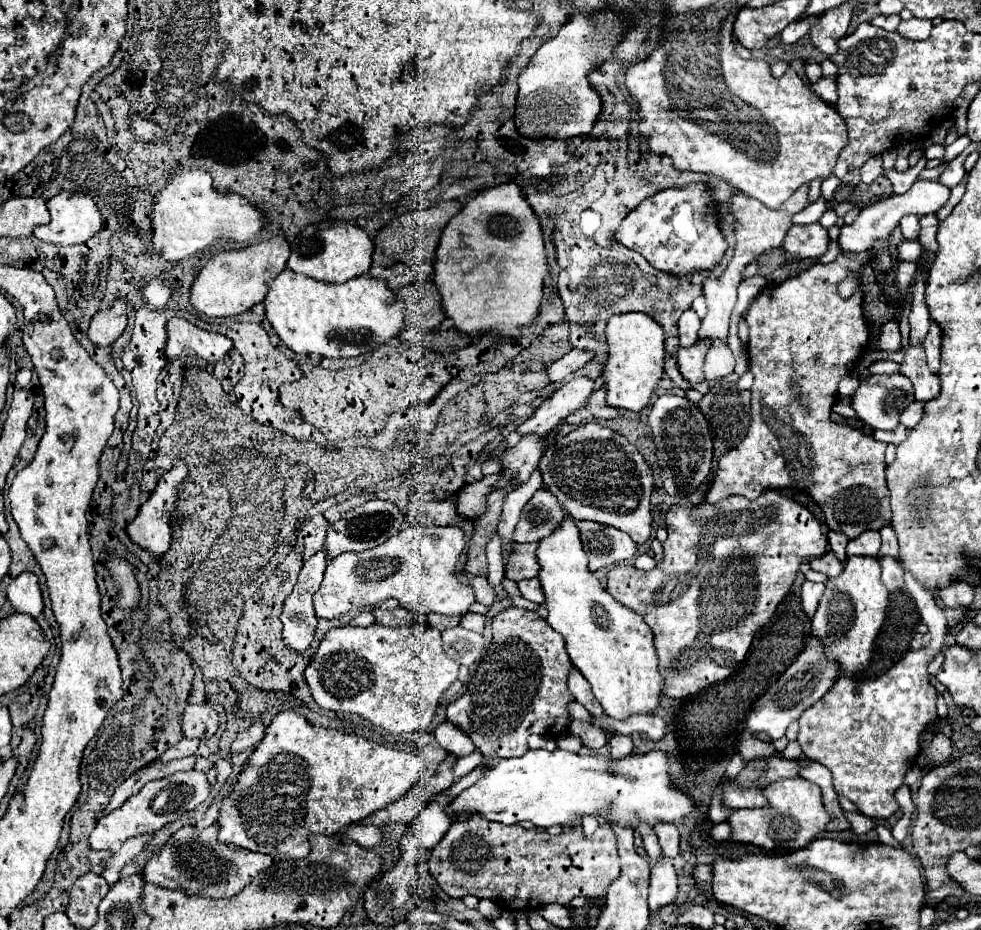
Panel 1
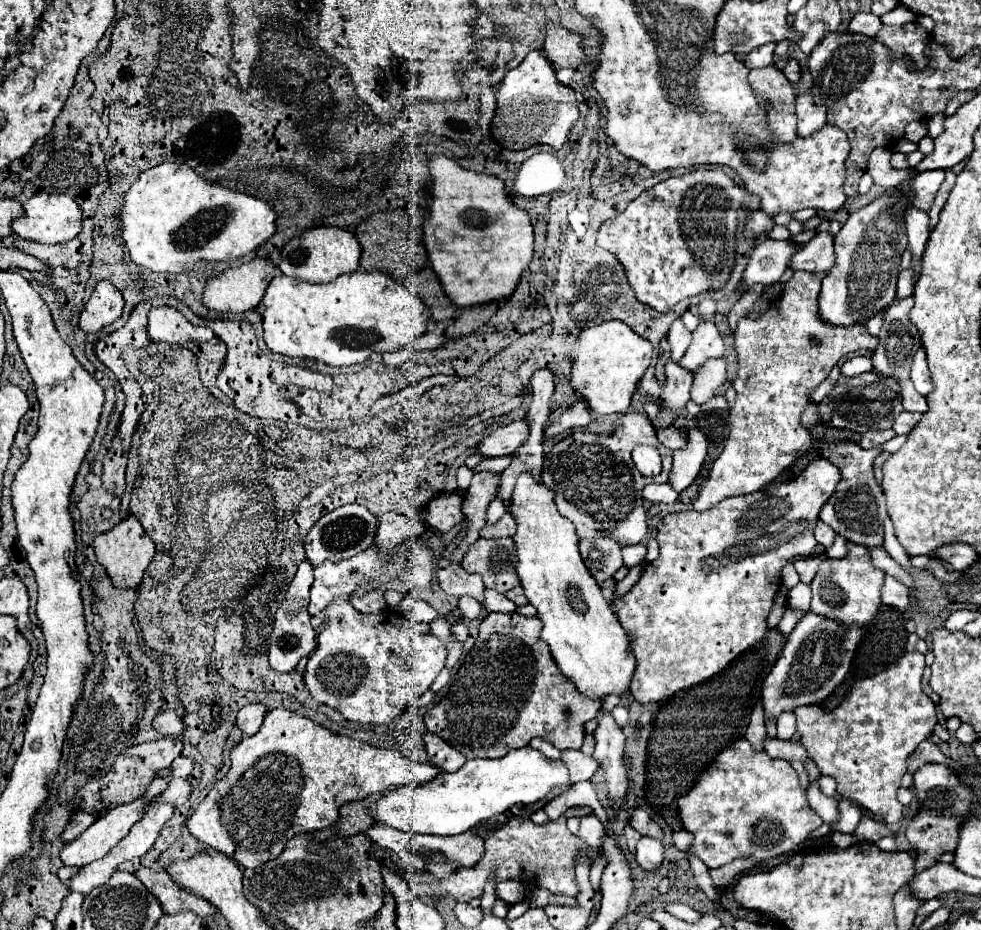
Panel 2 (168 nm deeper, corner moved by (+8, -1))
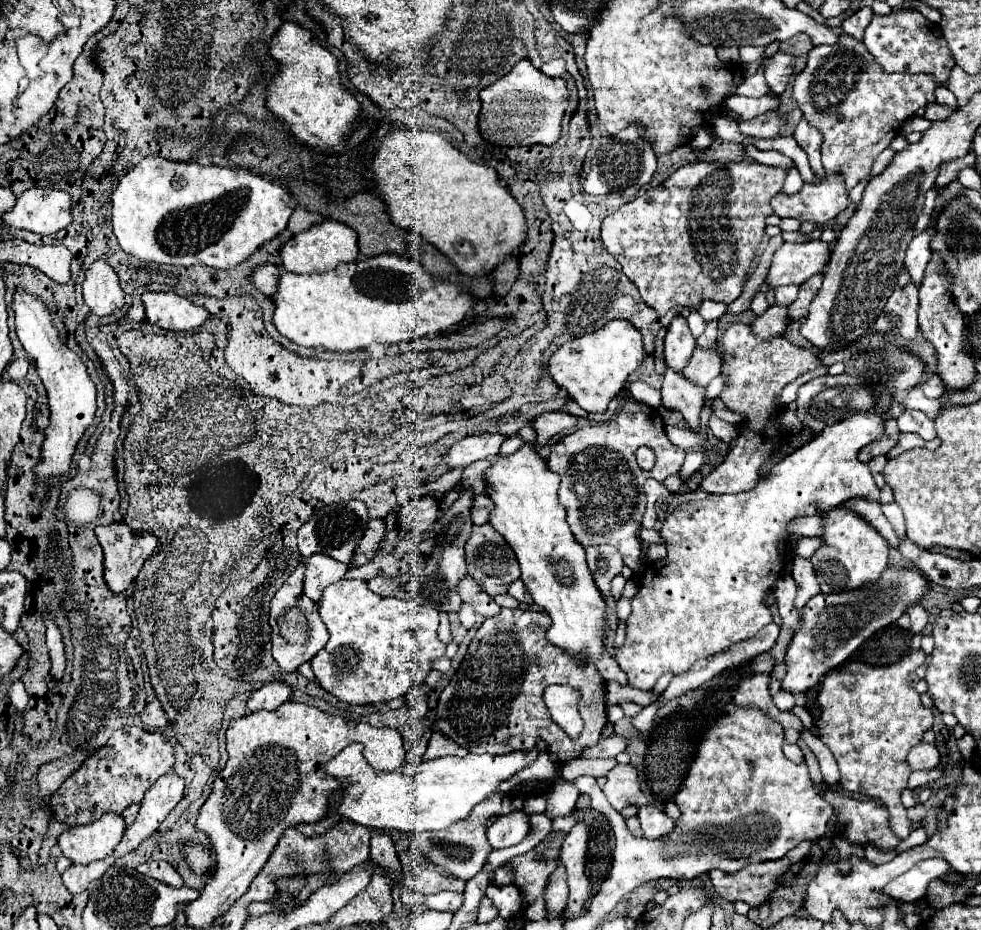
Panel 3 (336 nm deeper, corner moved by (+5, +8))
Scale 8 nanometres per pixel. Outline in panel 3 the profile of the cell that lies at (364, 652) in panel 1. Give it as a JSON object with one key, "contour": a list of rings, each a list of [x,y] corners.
{"contour":[[[339,580],[327,586],[317,606],[331,638],[325,648],[311,658],[311,668],[319,686],[337,696],[341,702],[365,706],[399,698],[407,694],[413,684],[425,682],[427,674],[433,670],[433,662],[445,656],[445,644],[437,636],[439,612],[431,604],[377,596],[367,588],[365,580]]]}

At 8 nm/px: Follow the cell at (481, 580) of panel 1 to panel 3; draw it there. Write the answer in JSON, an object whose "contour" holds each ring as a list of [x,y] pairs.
{"contour":[[[461,604],[459,608],[459,620],[465,628],[473,628],[477,624],[477,614],[475,614],[475,608],[471,604]]]}

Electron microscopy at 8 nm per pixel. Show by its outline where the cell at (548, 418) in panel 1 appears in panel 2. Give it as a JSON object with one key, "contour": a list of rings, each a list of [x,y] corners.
{"contour":[[[514,421],[506,427],[496,429],[484,441],[472,451],[484,459],[488,457],[502,457],[502,455],[512,455],[520,443],[524,443],[528,437],[528,423],[526,421]]]}

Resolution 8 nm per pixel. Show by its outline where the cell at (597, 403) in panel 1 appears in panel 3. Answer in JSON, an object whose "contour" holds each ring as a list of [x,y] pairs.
{"contour":[[[547,412],[535,418],[533,426],[537,430],[537,448],[543,448],[547,444],[547,440],[567,428],[577,426],[579,418],[567,412]]]}

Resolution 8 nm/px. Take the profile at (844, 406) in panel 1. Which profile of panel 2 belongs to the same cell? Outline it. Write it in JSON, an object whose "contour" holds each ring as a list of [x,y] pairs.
{"contour":[[[810,403],[810,407],[806,407],[806,409],[802,411],[802,417],[800,417],[800,425],[802,425],[802,427],[810,427],[810,425],[818,423],[820,417],[818,417],[816,409],[818,409],[818,403]]]}

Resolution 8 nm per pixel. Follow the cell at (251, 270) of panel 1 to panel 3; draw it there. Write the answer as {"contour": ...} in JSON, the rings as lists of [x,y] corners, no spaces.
{"contour":[[[261,264],[249,274],[249,282],[253,282],[255,290],[263,292],[265,296],[275,294],[277,280],[279,280],[279,270],[275,264]]]}

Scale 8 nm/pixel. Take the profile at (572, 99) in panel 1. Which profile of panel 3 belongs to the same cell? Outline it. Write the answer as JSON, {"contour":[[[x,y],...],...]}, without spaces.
{"contour":[[[529,58],[519,60],[509,74],[493,82],[491,86],[481,90],[481,114],[479,114],[479,130],[481,136],[487,142],[499,144],[499,146],[531,146],[531,144],[545,144],[553,146],[561,138],[561,120],[565,116],[565,108],[569,104],[569,90],[565,80],[555,80],[547,74],[543,74],[539,68],[531,64]]]}

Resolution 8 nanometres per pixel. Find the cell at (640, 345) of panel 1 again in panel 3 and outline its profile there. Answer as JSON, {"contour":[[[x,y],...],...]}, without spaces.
{"contour":[[[611,320],[603,328],[565,342],[549,360],[551,378],[587,412],[605,412],[607,404],[623,390],[625,380],[645,360],[643,336],[627,320]]]}

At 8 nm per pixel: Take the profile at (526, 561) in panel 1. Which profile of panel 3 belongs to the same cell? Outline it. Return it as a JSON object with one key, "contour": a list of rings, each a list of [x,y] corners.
{"contour":[[[491,524],[473,526],[473,532],[465,544],[465,556],[467,556],[467,570],[469,574],[479,582],[479,586],[489,594],[505,594],[507,588],[519,580],[519,562],[507,544],[505,538],[499,536],[499,532],[493,530]]]}

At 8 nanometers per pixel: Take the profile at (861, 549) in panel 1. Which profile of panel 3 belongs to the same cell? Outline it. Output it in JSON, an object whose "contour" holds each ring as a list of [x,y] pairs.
{"contour":[[[799,538],[797,540],[797,548],[795,554],[803,556],[803,558],[811,558],[815,550],[819,550],[819,546],[823,546],[821,538]]]}

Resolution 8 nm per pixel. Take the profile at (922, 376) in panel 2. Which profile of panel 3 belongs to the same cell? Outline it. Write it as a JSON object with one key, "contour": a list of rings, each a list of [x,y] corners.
{"contour":[[[931,372],[931,374],[927,374],[925,382],[921,384],[921,390],[927,398],[941,398],[943,396],[943,382],[937,374]]]}

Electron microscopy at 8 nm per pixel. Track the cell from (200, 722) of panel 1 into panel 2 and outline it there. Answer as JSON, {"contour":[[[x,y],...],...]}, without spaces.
{"contour":[[[162,711],[152,719],[152,727],[160,733],[160,735],[180,735],[184,731],[184,721],[182,715],[176,711]]]}

